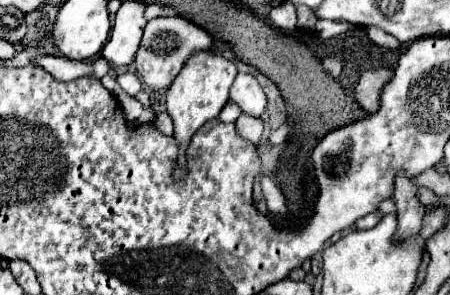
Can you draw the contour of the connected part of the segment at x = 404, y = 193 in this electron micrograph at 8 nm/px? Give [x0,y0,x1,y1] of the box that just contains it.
[394,173,426,239]

